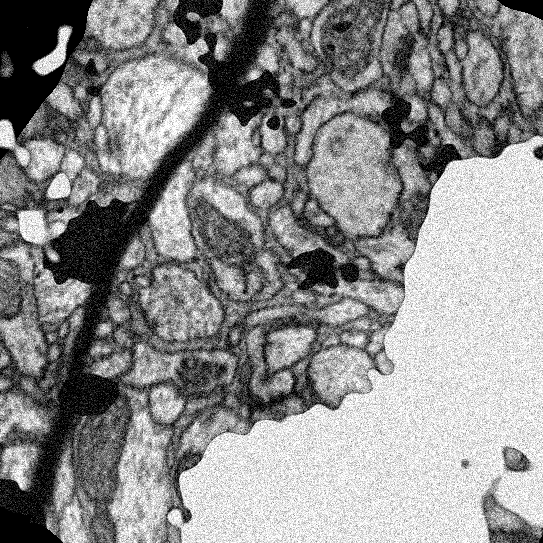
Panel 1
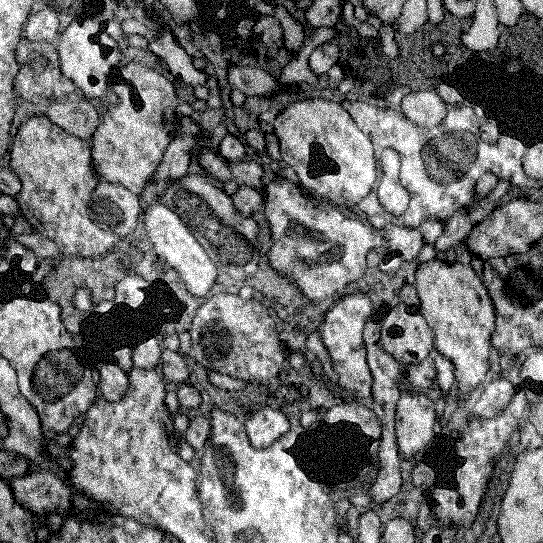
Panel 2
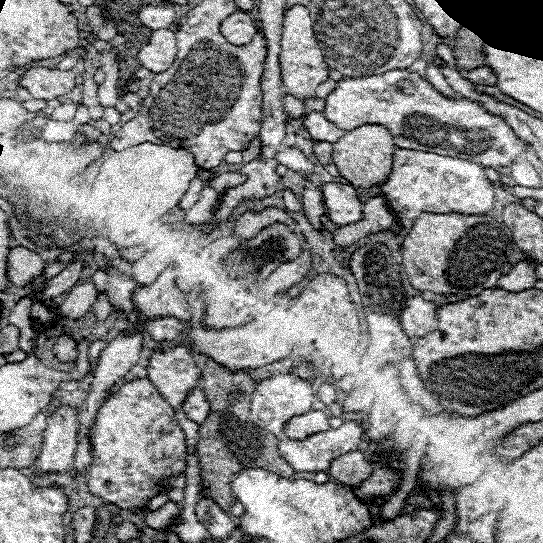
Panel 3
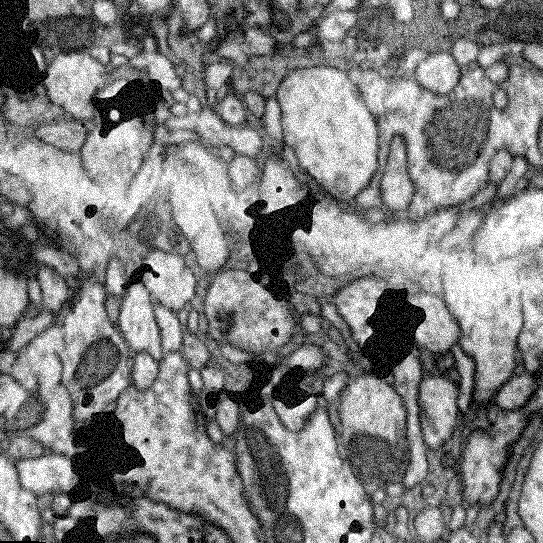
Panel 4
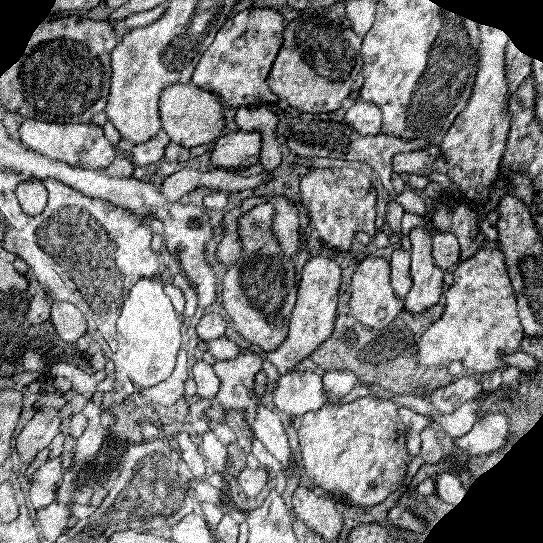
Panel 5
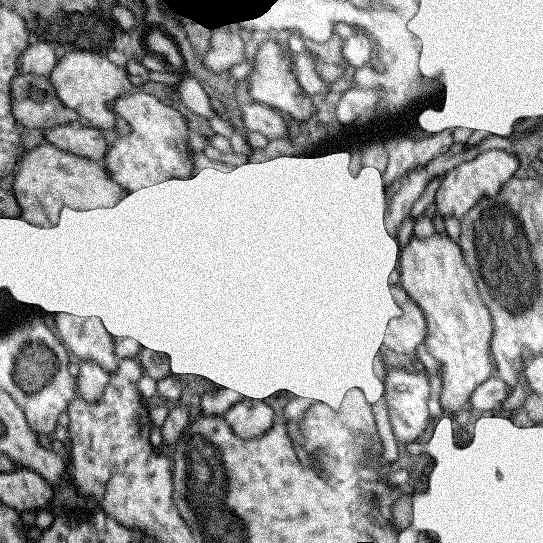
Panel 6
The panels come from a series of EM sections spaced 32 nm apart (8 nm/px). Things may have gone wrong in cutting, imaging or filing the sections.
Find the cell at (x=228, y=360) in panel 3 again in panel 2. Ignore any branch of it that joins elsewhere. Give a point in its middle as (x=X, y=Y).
(x=166, y=230)

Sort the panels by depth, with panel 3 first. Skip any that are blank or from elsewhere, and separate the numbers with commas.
3, 5, 1, 6, 4, 2

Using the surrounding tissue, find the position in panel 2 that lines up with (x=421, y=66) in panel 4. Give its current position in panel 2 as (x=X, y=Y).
(x=409, y=100)

